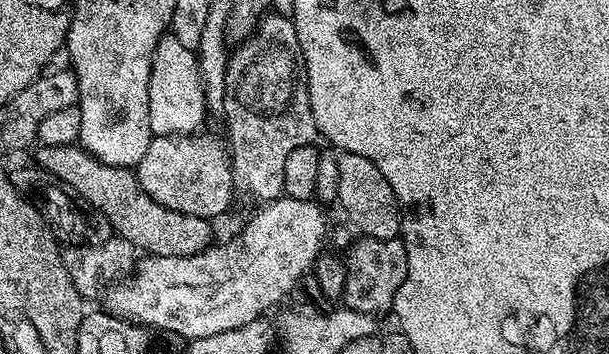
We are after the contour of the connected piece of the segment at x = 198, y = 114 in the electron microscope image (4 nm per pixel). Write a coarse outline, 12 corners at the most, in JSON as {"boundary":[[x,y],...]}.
{"boundary":[[171,34],[155,46],[153,135],[188,136],[205,120],[196,51]]}

